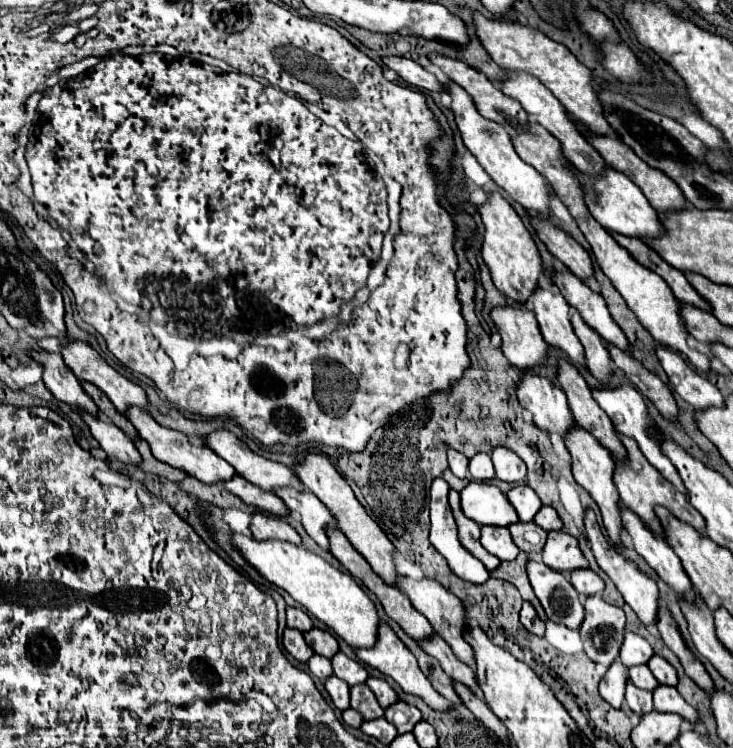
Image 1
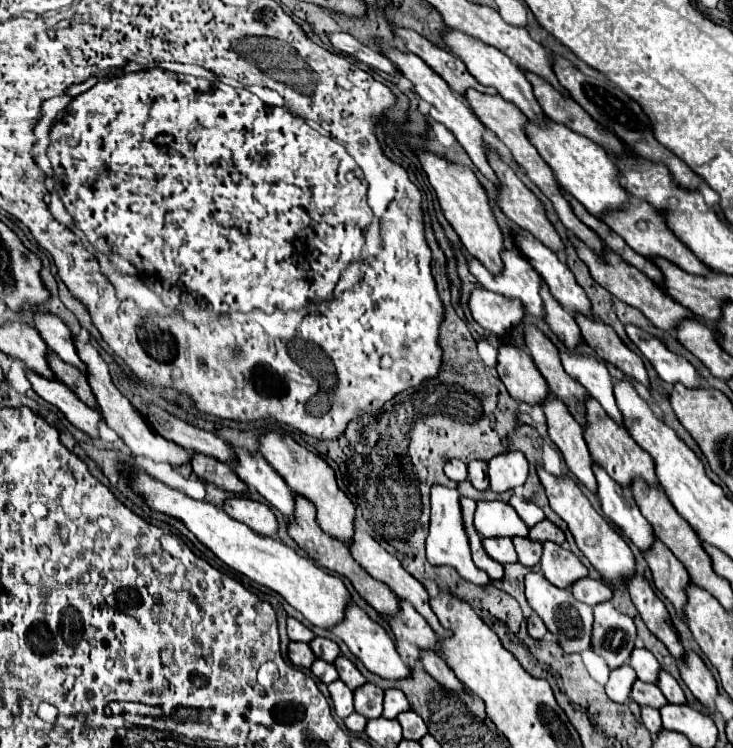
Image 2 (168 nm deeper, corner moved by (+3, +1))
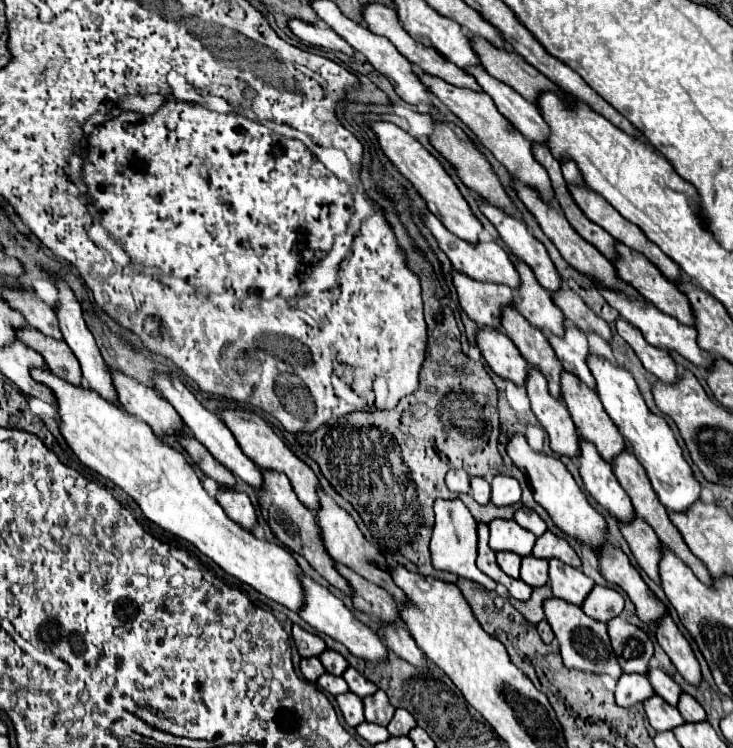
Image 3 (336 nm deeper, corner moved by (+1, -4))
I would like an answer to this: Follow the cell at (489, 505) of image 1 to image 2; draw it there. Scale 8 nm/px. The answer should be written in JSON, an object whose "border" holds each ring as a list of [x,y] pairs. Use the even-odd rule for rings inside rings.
{"border":[[[478,501],[474,527],[482,537],[528,537],[526,523],[502,501]]]}

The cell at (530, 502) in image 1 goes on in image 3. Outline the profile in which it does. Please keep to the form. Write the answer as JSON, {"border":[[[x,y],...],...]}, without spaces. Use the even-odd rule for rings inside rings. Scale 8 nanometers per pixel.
{"border":[[[522,506],[520,510],[516,510],[514,520],[516,520],[522,528],[530,530],[534,536],[542,536],[542,534],[546,532],[546,524],[544,524],[544,520],[542,520],[542,518],[532,510],[532,508]]]}

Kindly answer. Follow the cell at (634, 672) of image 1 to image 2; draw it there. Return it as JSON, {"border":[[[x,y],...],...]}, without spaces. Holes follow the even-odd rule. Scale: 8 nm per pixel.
{"border":[[[636,681],[632,687],[632,699],[640,705],[640,707],[652,707],[652,709],[662,709],[662,705],[666,705],[666,697],[662,695],[662,691],[658,689],[658,685],[654,683],[644,683],[644,681]]]}

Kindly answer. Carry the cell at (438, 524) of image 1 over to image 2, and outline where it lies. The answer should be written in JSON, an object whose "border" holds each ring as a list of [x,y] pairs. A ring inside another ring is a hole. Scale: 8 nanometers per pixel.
{"border":[[[434,485],[432,493],[430,493],[430,501],[432,501],[432,515],[430,515],[430,533],[426,537],[428,563],[430,565],[450,565],[466,581],[472,581],[476,585],[488,585],[490,577],[482,569],[478,569],[470,557],[470,541],[468,541],[468,533],[466,533],[464,521],[462,521],[458,491],[442,487],[442,485]]]}

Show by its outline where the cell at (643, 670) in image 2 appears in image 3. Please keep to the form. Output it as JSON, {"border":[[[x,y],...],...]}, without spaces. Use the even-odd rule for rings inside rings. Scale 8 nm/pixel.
{"border":[[[648,668],[646,676],[648,676],[648,680],[650,680],[650,684],[652,684],[652,688],[658,696],[662,696],[672,706],[678,702],[678,696],[680,696],[682,688],[668,674],[664,674],[658,668]]]}

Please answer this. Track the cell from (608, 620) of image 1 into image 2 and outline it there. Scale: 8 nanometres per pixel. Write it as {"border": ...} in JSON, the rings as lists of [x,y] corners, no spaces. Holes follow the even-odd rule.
{"border":[[[612,603],[594,607],[592,649],[606,659],[610,669],[616,669],[630,659],[634,641],[636,625],[628,615],[616,611]]]}

